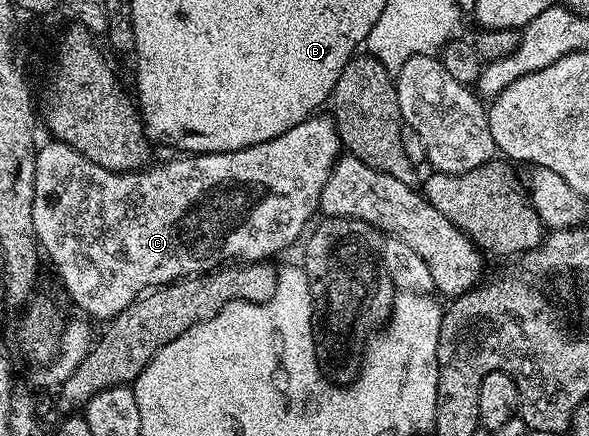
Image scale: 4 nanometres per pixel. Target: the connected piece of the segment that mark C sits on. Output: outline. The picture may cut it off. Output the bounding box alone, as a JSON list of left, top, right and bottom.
[34,116,342,320]

